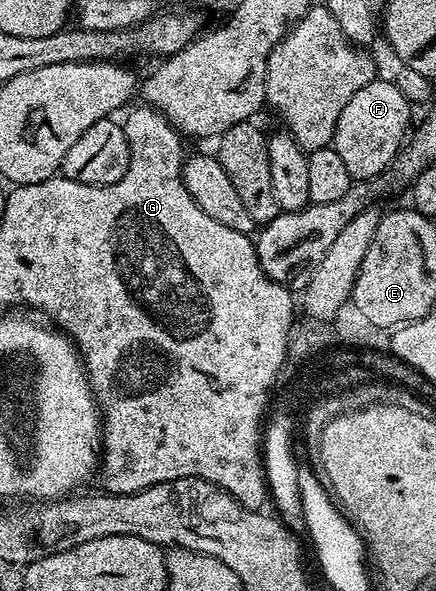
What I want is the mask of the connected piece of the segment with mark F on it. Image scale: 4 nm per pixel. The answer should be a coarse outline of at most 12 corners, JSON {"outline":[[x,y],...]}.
{"outline":[[397,83],[343,106],[331,146],[354,180],[380,176],[410,131]]}

